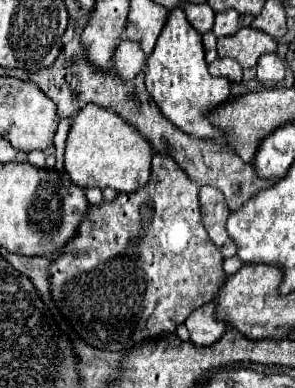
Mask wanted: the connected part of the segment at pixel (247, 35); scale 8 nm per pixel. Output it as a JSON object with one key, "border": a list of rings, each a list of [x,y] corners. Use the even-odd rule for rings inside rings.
{"border":[[[242,27],[234,37],[218,39],[218,57],[230,57],[244,69],[254,67],[262,53],[276,53],[276,41],[254,27]]]}

